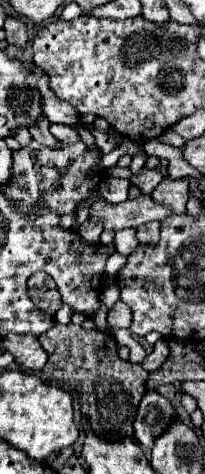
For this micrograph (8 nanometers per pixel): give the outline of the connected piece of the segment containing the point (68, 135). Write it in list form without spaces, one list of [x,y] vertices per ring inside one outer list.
[[[52,123],[52,125],[50,125],[50,133],[52,133],[56,139],[60,139],[60,141],[76,141],[76,139],[78,139],[78,133],[72,131],[70,127],[62,125],[62,123]]]

